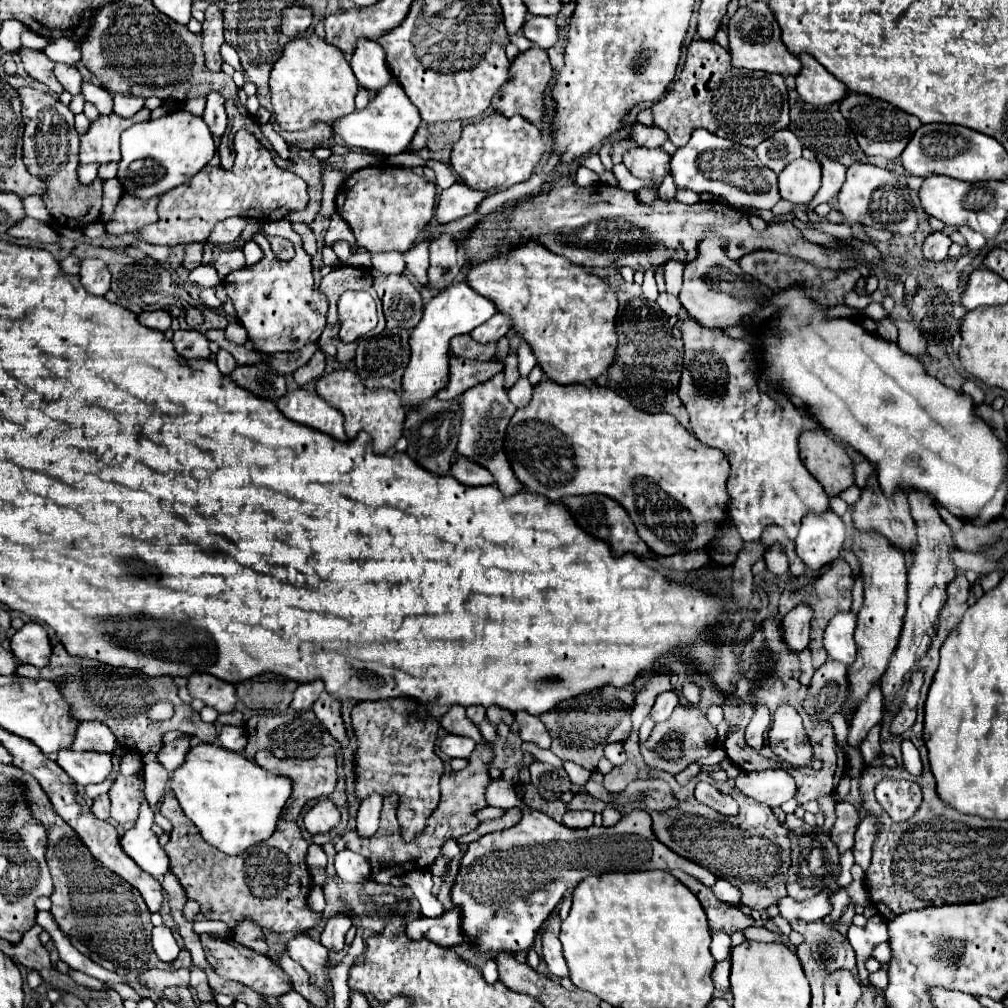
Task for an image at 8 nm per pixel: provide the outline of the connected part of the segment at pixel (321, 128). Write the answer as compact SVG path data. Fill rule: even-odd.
M313 124L311 128L299 130L299 132L285 132L281 128L277 128L277 132L281 134L281 138L289 144L289 146L297 146L301 150L315 150L319 146L323 146L333 134L331 128L327 124Z

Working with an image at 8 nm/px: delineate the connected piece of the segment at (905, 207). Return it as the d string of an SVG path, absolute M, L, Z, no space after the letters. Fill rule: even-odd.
M853 162L847 168L847 180L837 196L839 210L851 224L863 224L877 230L889 230L891 234L913 234L917 228L917 212L913 210L911 190L889 170L879 166Z

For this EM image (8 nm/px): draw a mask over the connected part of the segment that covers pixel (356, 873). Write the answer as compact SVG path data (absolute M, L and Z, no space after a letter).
M343 850L335 854L335 870L339 878L347 882L365 882L369 878L369 866L367 860L351 850Z

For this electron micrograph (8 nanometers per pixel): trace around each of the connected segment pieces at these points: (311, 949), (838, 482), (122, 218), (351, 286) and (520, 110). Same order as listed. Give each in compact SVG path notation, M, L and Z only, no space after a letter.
M297 934L289 942L285 942L285 950L297 964L301 964L317 980L319 988L325 988L329 984L327 982L327 970L329 970L327 952L329 950L321 942L313 940L309 934Z
M809 430L809 432L799 434L799 456L801 456L801 462L805 464L805 468L825 488L827 496L837 496L843 488L849 488L855 484L853 482L853 462L847 456L845 448L821 430Z
M123 192L111 222L105 226L107 234L115 234L115 236L135 234L143 226L153 224L155 220L159 220L157 218L157 204L159 204L157 196L151 200L139 200L139 198L131 196L129 192Z
M345 266L345 268L339 268L331 274L327 274L321 280L321 290L327 294L327 298L331 302L331 306L329 306L329 324L337 322L337 300L343 292L347 292L347 290L365 290L371 296L375 296L373 276L367 274L361 268L351 268L351 266Z
M533 46L527 52L521 52L509 68L507 84L503 84L503 88L499 88L499 92L493 96L493 102L491 102L493 108L507 118L519 114L529 122L539 122L543 116L543 92L551 76L553 76L553 68L549 64L549 56L545 50L541 50L539 46Z

